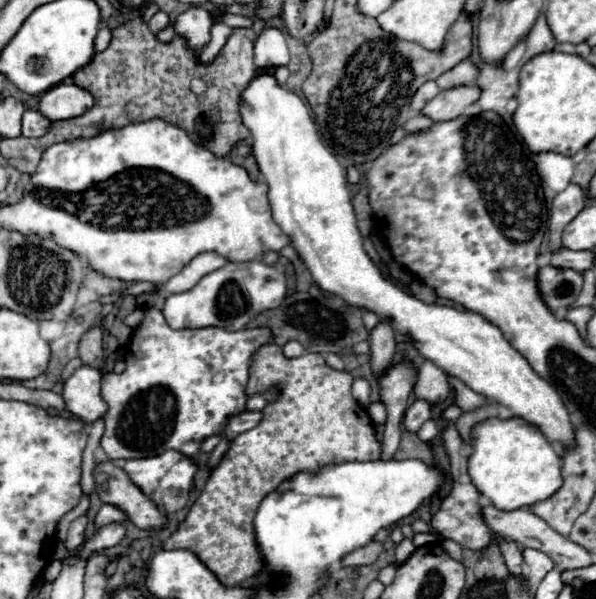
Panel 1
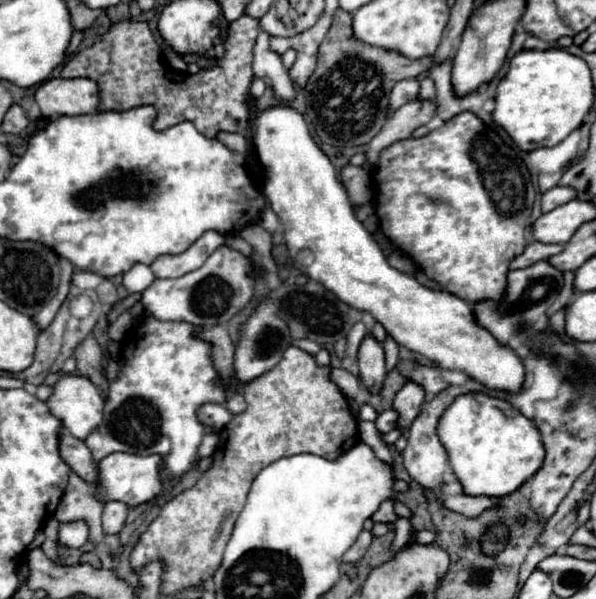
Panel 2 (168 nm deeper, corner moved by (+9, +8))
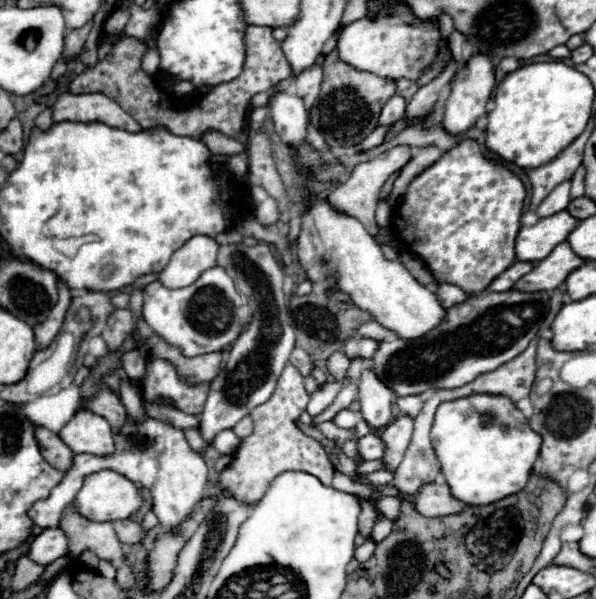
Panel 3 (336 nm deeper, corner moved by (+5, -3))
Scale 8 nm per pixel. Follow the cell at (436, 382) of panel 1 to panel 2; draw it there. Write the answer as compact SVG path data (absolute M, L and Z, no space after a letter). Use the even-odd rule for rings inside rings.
M407 381L393 399L393 409L399 411L399 427L409 427L413 419L421 413L423 403L425 403L425 389L415 381Z

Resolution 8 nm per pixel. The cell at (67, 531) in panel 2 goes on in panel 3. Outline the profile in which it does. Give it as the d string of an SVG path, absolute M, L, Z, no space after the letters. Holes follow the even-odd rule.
M47 528L37 534L31 544L27 556L35 564L51 564L53 560L67 554L67 536L61 528Z

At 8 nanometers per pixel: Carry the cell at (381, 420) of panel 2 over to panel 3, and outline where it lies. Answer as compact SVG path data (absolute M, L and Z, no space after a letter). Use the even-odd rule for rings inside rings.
M375 432L357 440L357 456L361 460L377 460L383 454L383 450L385 450L385 444Z

